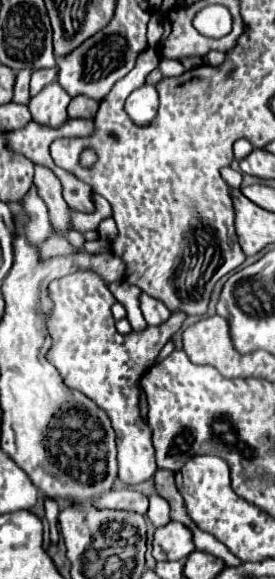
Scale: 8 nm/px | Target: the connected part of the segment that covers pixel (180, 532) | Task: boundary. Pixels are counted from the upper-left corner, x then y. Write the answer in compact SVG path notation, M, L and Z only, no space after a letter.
M169 522L157 528L153 534L153 558L157 562L183 560L193 550L195 548L191 542L191 532L179 522Z

